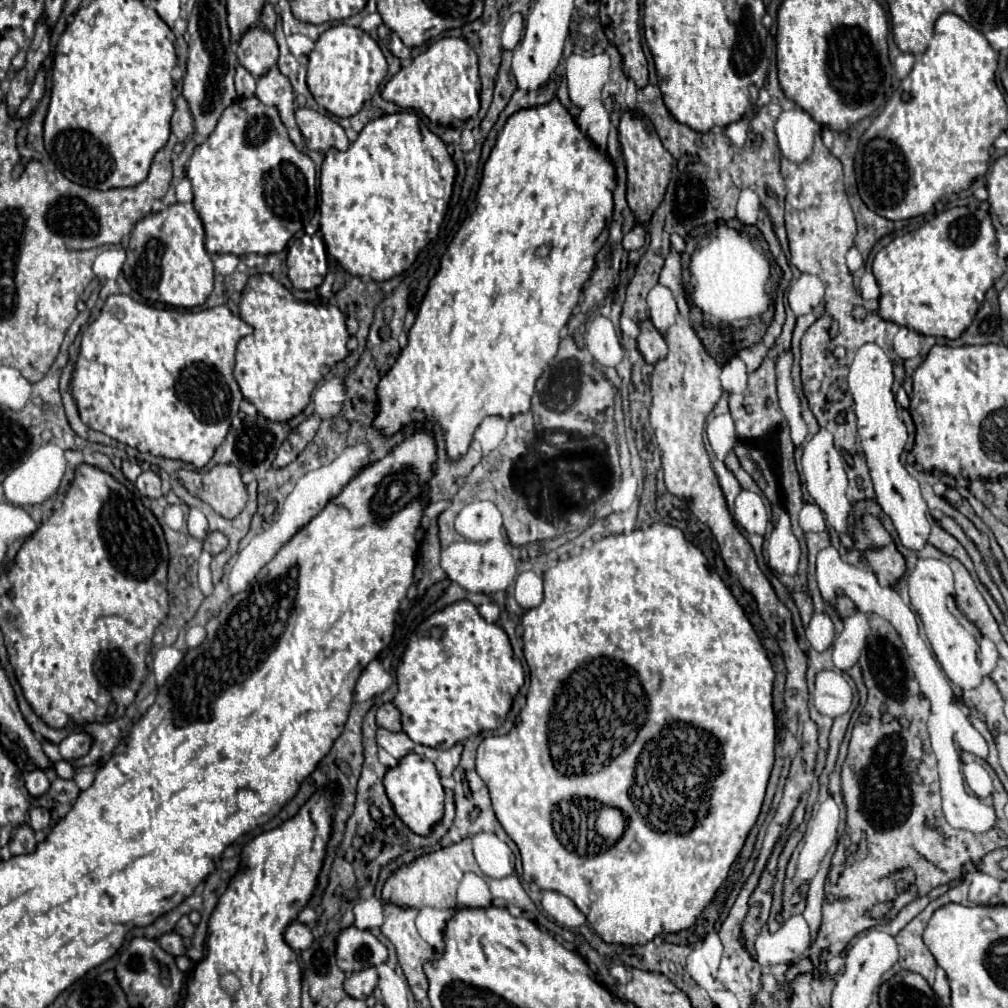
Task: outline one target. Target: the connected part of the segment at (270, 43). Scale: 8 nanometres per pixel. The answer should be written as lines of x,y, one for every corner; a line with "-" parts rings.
251,26
239,40
237,58
253,76
261,76
267,68
277,64
279,48
275,36
263,26

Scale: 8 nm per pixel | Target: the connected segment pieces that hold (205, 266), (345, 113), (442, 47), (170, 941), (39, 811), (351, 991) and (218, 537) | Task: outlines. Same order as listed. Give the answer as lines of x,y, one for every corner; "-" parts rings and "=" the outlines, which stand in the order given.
183,178
177,186
177,200
179,202
187,202
187,204
173,204
167,206
163,212
145,216
143,220
139,220
131,232
131,242
127,248
127,262
123,266
123,274
129,280
131,288
137,290
143,298
153,300
153,302
163,302
169,306
177,306
177,308
195,308
205,304
207,296
213,292
213,262
211,262
211,254
205,250
205,232
203,232
203,224
199,220
199,214
195,212
193,204
193,190
189,180
=
337,24
319,36
315,50
309,54
307,86
321,108
339,118
349,118
371,100
385,74
387,62
379,44
361,28
=
441,38
403,66
383,88
381,96
401,108
413,108
431,122
453,126
479,112
481,80
477,72
477,54
463,38
=
175,932
171,934
163,934
159,938
159,944
163,944
163,948
167,948
167,952
171,952
173,956
183,956
185,954
185,944
183,944
183,938
=
35,806
29,810
29,826
33,830
45,830
51,824
51,814
47,808
=
369,966
365,970
359,970
359,972
353,972
347,980
345,980
345,992
349,996
355,996
359,1000
365,1000
373,988
377,986
377,968
375,966
=
209,532
207,538
203,540
203,548
205,548
211,556
219,554
221,550
225,550
225,546
227,546
227,538
225,538
223,532

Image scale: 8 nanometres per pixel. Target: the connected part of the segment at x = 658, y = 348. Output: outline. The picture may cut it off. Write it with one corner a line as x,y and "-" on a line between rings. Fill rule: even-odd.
641,320
639,322
641,334
637,338
637,348
643,354
643,358
649,364
655,364
655,360
661,360
663,356
667,356
667,344
663,334
653,326
651,320

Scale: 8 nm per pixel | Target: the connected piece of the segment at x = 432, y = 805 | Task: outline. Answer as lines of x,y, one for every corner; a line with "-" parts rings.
389,768
383,784
397,816
415,834
429,834
443,818
445,792
439,780
407,780
407,772
399,780
399,776
391,776

